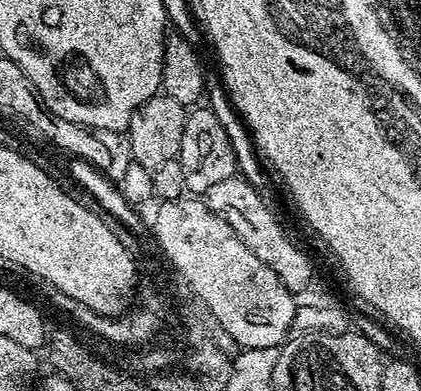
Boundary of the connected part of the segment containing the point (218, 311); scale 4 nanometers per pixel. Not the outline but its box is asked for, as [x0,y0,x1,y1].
[153,198,296,349]

